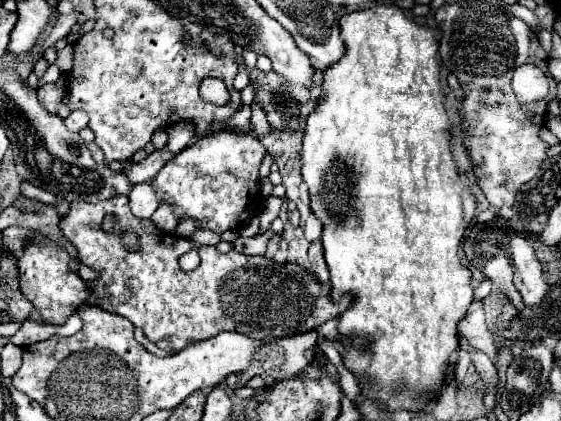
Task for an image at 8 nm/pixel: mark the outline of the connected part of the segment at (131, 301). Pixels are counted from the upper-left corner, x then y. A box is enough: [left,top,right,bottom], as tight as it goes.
[60,196,352,352]

